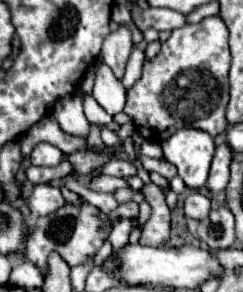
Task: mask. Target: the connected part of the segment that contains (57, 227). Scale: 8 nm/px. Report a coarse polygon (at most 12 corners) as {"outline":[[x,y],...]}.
{"outline":[[65,204],[35,220],[25,246],[47,276],[57,252],[71,268],[103,246],[99,210]]}

